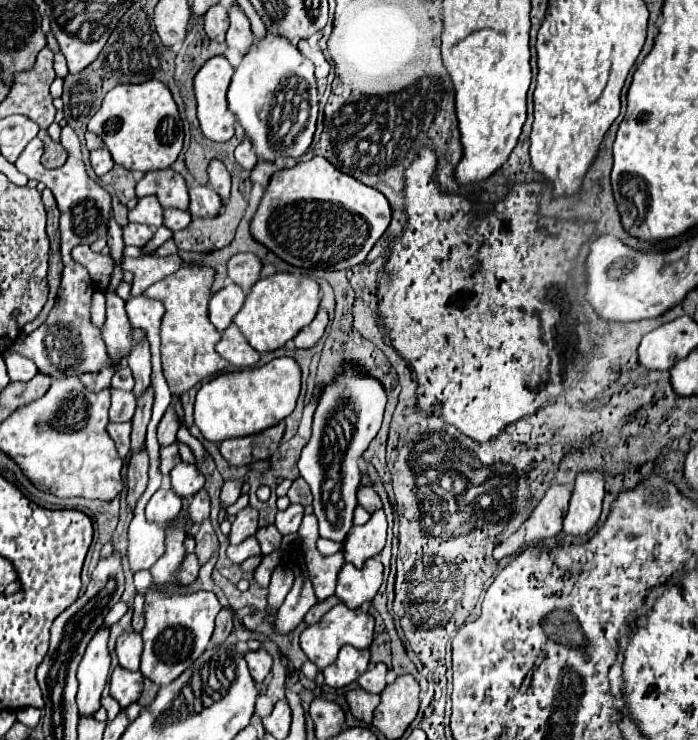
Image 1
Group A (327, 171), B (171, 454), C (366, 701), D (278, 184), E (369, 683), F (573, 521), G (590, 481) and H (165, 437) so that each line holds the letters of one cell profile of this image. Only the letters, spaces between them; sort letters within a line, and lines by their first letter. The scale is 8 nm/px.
A D
B
C
E
F G
H

